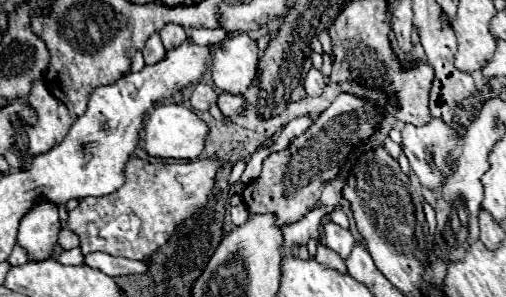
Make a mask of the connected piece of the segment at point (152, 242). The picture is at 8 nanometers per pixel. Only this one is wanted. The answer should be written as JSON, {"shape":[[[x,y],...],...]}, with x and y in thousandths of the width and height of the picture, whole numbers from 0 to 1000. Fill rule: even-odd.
{"shape":[[[255,532],[247,552],[247,620],[204,667],[164,667],[148,707],[136,714],[132,768],[148,781],[160,808],[160,848],[172,862],[176,848],[211,848],[219,862],[243,862],[259,875],[283,875],[314,828],[322,828],[338,781],[370,741],[385,707],[393,707],[425,620],[429,559],[421,539],[377,539],[362,552],[326,552],[326,545],[287,545],[275,532]]]}

